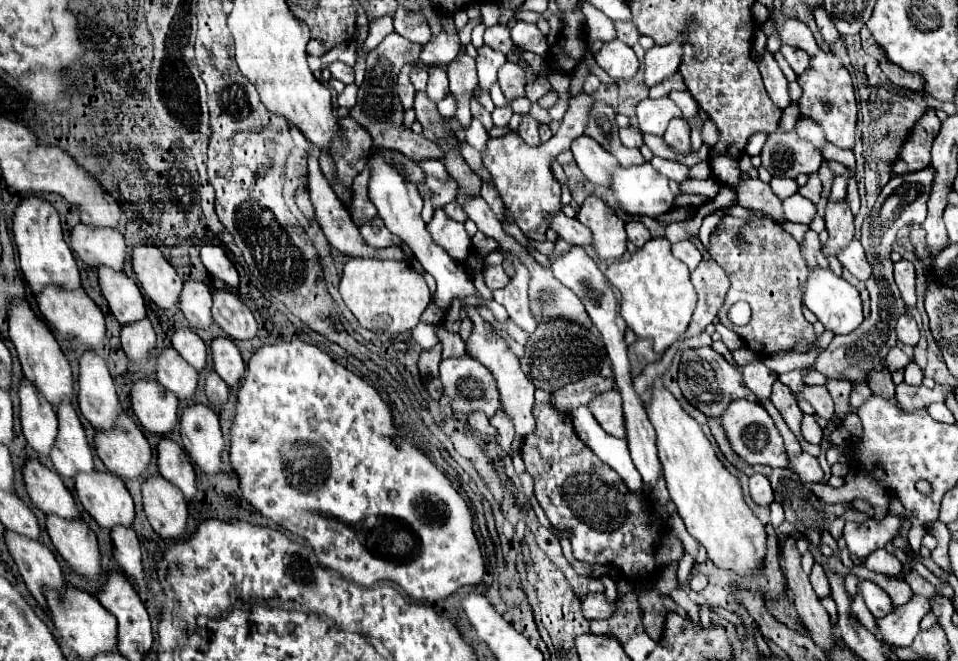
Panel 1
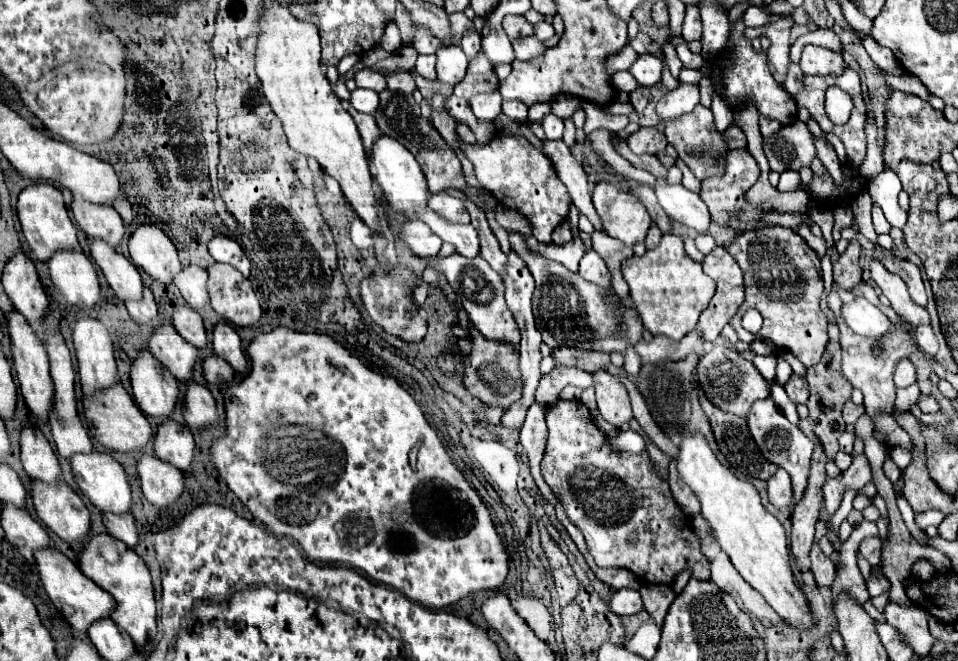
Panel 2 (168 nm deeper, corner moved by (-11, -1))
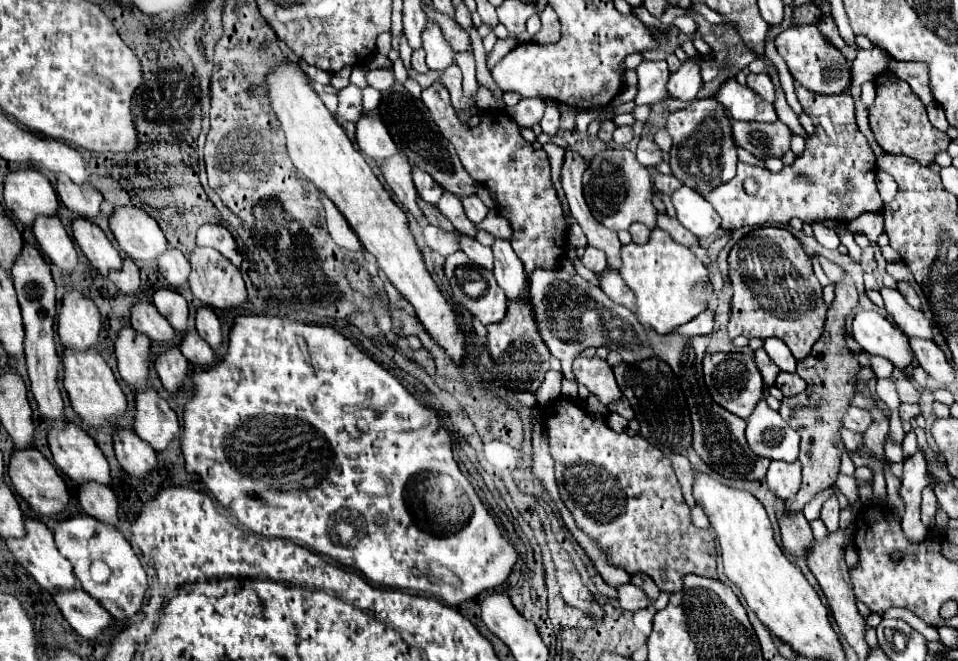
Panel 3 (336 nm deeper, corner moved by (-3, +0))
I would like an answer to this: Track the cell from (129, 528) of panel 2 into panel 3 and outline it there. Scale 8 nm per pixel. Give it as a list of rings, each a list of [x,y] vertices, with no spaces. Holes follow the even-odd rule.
[[[88,481],[88,483],[80,483],[76,487],[76,493],[78,493],[80,507],[88,515],[96,517],[98,521],[118,525],[118,515],[116,515],[118,503],[116,503],[116,497],[110,487],[106,487],[104,483]]]

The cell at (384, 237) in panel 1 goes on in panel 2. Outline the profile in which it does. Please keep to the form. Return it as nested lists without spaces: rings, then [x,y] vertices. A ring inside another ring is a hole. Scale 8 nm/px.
[[[420,220],[414,222],[404,222],[398,228],[398,238],[408,244],[408,248],[416,256],[436,256],[440,252],[442,240]]]

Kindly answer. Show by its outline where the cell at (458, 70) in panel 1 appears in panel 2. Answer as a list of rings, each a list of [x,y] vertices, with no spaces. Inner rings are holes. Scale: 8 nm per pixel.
[[[468,32],[468,36],[464,36],[460,46],[462,46],[468,60],[476,58],[480,52],[480,32]]]

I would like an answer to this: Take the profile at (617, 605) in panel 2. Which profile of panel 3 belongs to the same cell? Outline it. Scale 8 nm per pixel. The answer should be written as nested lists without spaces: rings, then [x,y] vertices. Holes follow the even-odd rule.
[[[626,583],[626,585],[620,585],[618,587],[618,605],[622,609],[636,611],[636,609],[648,607],[650,605],[650,599],[646,597],[646,593],[644,593],[642,587],[632,585],[632,583]]]

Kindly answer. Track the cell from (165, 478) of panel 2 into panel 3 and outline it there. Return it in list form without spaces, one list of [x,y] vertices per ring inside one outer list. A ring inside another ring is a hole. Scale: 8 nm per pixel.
[[[118,427],[112,433],[112,441],[116,459],[126,473],[144,479],[144,475],[156,467],[156,451],[134,431]]]

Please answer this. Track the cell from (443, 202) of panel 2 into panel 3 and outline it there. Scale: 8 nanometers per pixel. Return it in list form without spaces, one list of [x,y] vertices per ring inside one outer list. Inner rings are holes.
[[[412,167],[412,181],[414,181],[414,187],[418,191],[418,195],[426,201],[426,203],[432,203],[436,205],[440,195],[444,193],[444,189],[420,167]]]

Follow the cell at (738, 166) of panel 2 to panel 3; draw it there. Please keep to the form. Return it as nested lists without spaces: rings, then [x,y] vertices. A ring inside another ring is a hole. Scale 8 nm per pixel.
[[[796,85],[796,95],[804,113],[814,121],[814,135],[808,135],[804,153],[798,155],[792,165],[784,165],[778,173],[738,163],[738,175],[732,181],[704,195],[722,217],[724,231],[760,225],[786,225],[792,217],[798,217],[802,223],[822,219],[848,223],[862,211],[882,211],[884,201],[874,183],[876,159],[866,143],[866,137],[858,131],[852,95],[816,95],[800,85]],[[802,161],[808,167],[802,167]],[[746,177],[758,179],[760,189],[756,195],[748,195],[744,191],[742,181]]]

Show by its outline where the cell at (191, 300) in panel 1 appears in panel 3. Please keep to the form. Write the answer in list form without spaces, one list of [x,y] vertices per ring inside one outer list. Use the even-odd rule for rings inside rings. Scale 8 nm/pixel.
[[[166,249],[162,255],[158,255],[158,269],[172,287],[182,287],[186,285],[190,263],[182,251]]]

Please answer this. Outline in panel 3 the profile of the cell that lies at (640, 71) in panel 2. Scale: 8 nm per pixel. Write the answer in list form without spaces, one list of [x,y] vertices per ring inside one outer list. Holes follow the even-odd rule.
[[[644,61],[636,69],[638,73],[638,95],[636,95],[636,105],[644,103],[660,103],[668,99],[666,91],[666,79],[670,77],[666,61]]]

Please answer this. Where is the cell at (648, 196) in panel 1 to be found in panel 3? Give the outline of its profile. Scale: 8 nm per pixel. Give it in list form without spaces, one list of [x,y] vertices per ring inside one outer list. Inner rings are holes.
[[[680,187],[672,193],[670,199],[676,207],[678,221],[696,237],[702,239],[720,231],[720,215],[716,215],[714,207],[700,193]]]

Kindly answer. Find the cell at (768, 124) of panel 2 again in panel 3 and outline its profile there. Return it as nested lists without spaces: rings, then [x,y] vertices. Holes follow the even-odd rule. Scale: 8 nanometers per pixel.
[[[730,79],[720,87],[716,93],[716,99],[724,103],[724,107],[730,111],[732,119],[736,121],[764,121],[772,123],[778,119],[774,105],[764,101],[758,93],[754,93],[750,87],[740,85],[736,79]]]

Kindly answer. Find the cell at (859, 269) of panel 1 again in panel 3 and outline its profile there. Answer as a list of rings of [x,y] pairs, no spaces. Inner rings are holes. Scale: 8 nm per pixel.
[[[880,289],[882,297],[884,297],[884,303],[886,303],[886,311],[892,315],[894,323],[902,327],[902,331],[908,335],[908,337],[918,337],[918,339],[934,339],[932,335],[932,327],[930,327],[930,321],[924,317],[922,311],[916,311],[912,309],[904,297],[894,291],[894,289]]]

